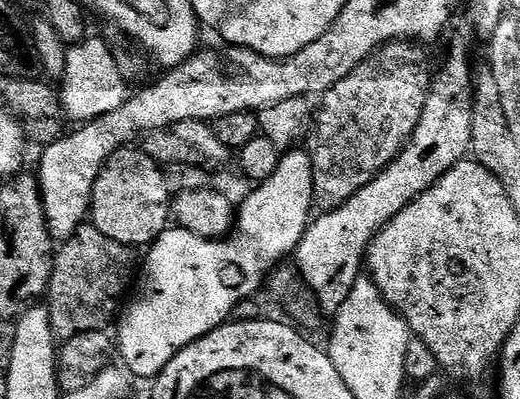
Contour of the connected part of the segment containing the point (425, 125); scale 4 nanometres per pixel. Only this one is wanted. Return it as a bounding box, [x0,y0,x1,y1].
[293,37,475,315]

